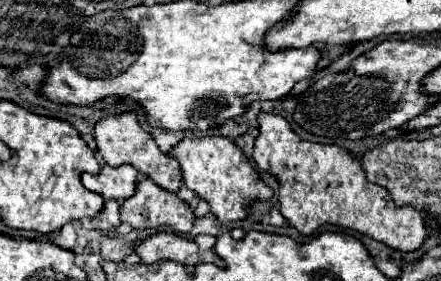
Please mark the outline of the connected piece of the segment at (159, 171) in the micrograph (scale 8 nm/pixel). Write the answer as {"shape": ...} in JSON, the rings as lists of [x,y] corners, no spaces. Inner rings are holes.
{"shape":[[[124,113],[124,115],[112,115],[102,119],[100,123],[96,123],[94,129],[94,137],[98,143],[98,153],[104,159],[106,165],[110,167],[120,167],[124,163],[136,167],[140,173],[144,173],[146,177],[150,177],[156,185],[160,185],[166,191],[178,193],[180,185],[182,185],[182,173],[180,167],[176,163],[176,159],[164,155],[158,145],[154,143],[154,139],[150,137],[150,133],[146,133],[136,119],[136,113]]]}

